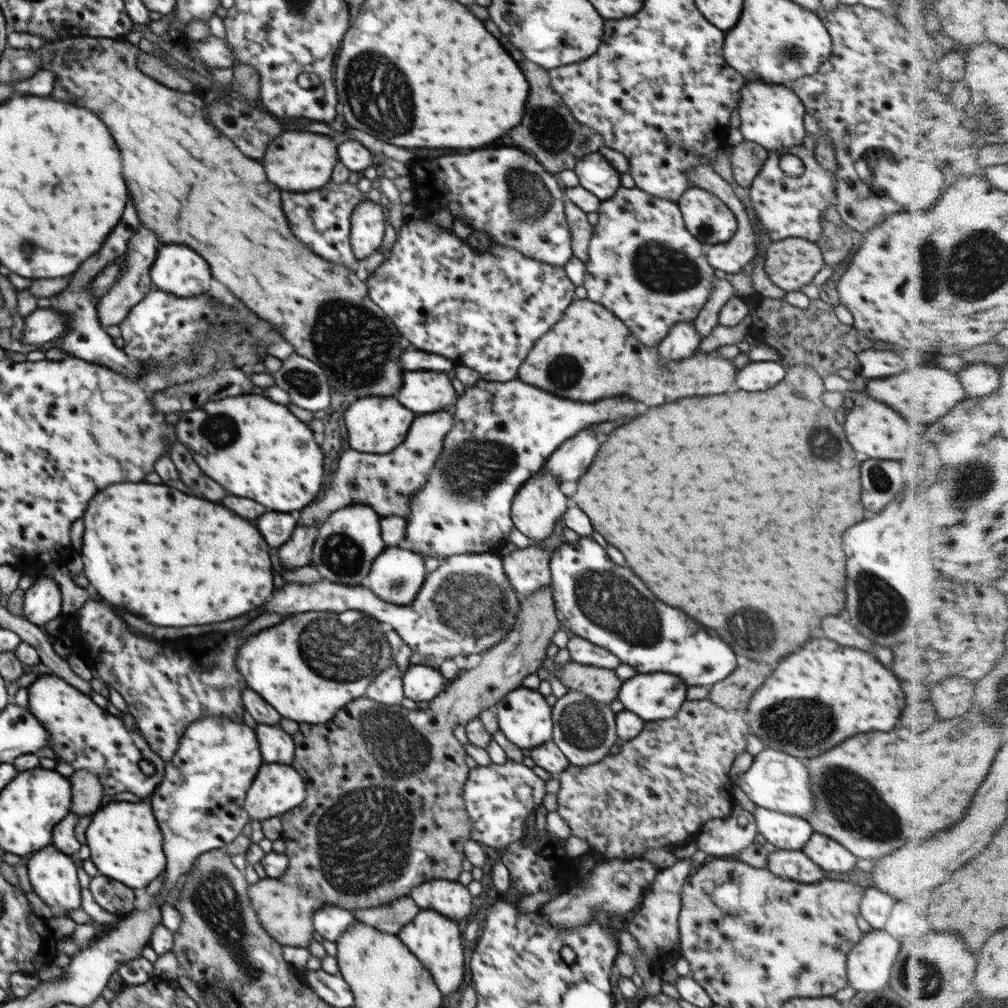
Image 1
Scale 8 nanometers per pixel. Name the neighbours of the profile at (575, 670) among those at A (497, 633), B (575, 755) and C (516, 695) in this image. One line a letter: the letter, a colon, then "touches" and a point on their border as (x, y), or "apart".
A: apart
B: touches (588, 696)
C: apart

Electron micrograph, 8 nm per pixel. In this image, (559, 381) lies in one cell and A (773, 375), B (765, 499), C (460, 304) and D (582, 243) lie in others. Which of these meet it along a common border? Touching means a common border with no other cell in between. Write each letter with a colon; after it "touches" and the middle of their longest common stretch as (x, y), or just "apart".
A: touches (735, 378)
B: touches (690, 396)
C: touches (543, 336)
D: apart

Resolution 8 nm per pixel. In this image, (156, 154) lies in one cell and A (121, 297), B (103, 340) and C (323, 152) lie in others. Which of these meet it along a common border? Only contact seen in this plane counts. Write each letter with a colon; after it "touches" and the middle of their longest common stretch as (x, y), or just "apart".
A: touches (151, 231)
B: touches (136, 211)
C: touches (266, 177)

